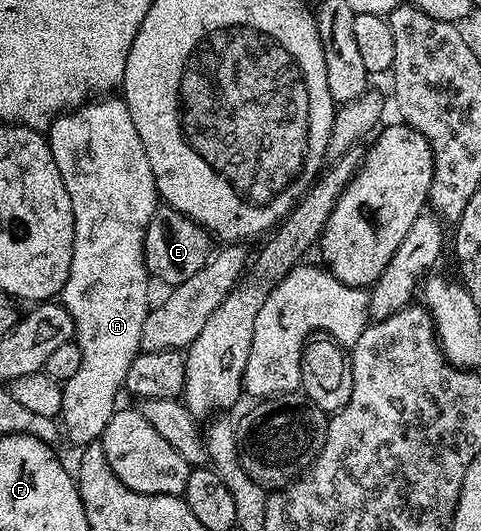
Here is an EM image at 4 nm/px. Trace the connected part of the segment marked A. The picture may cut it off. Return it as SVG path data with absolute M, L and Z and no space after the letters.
M98 96L87 100L69 112L63 112L51 121L48 141L52 160L60 168L60 180L68 188L68 200L72 200L74 217L74 243L72 264L68 280L60 295L63 308L74 321L74 338L80 350L80 368L73 373L62 388L62 413L60 426L78 448L101 439L108 420L116 409L114 401L126 385L128 368L142 350L141 332L144 320L150 314L150 285L152 279L146 271L144 260L144 236L152 212L160 205L156 180L152 176L152 164L148 164L148 152L144 152L144 140L132 124L132 112L128 112L121 97Z

